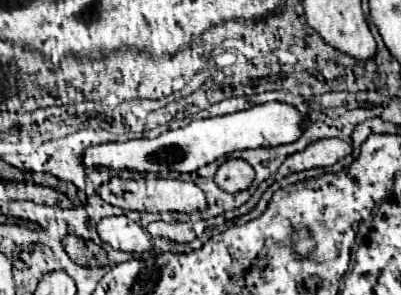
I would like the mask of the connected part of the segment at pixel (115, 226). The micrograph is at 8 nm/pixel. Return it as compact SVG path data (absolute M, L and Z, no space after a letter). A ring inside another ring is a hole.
M110 216L102 218L96 226L98 236L104 244L122 252L148 252L152 250L152 238L146 230L142 230L136 222L126 216Z

